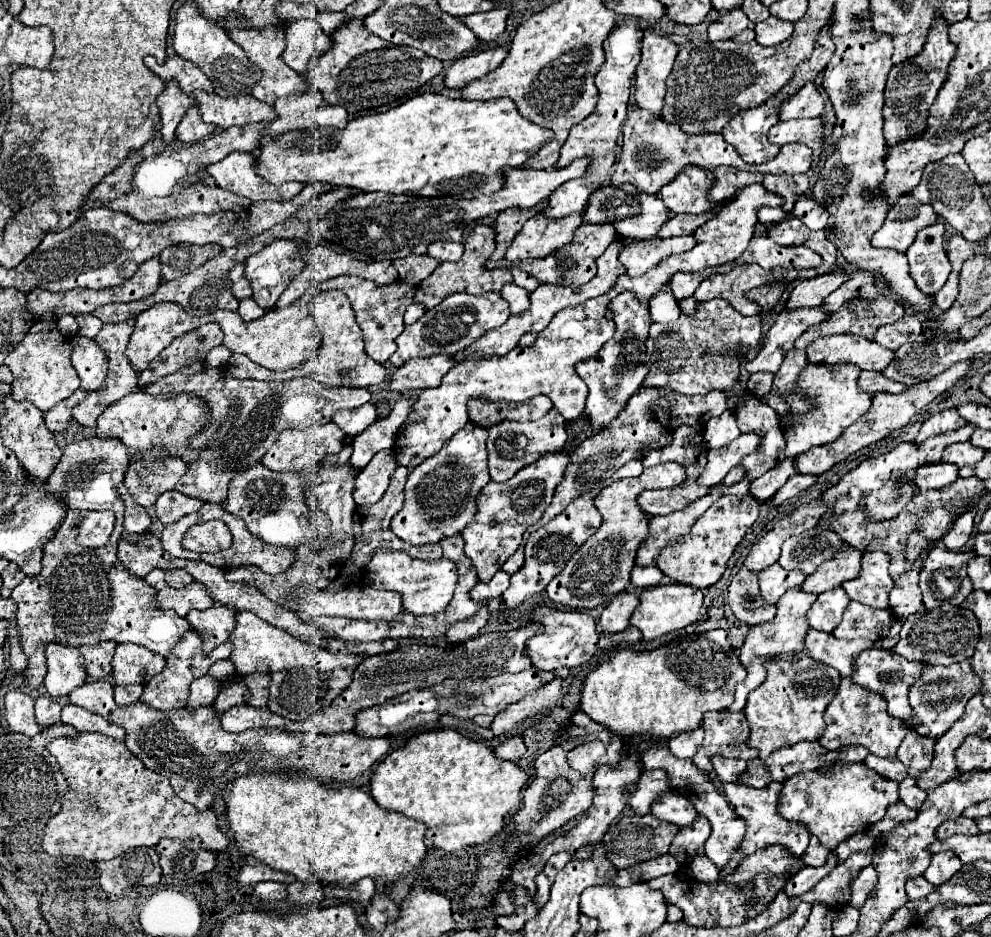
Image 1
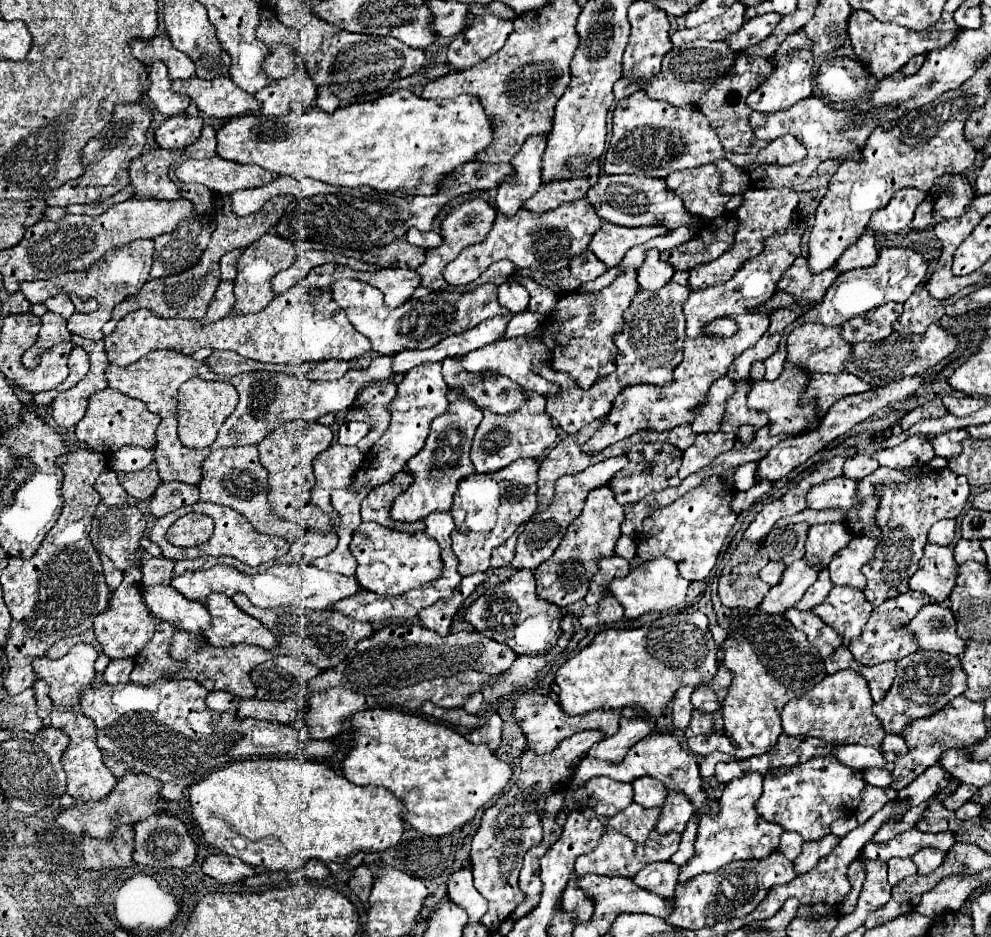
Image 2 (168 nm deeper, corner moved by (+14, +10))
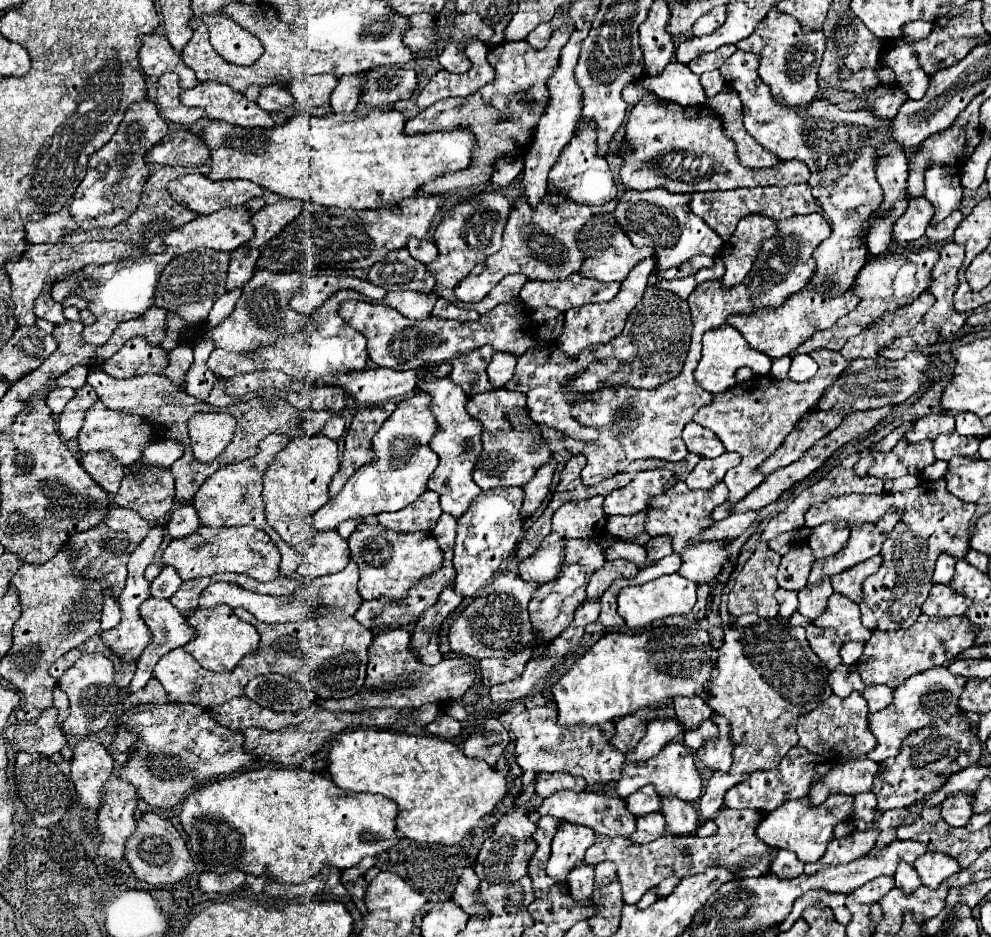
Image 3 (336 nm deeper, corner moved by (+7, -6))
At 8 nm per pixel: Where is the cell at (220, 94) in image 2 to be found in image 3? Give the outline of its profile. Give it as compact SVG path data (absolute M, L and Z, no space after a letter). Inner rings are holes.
M201 82L193 90L181 92L185 106L201 106L211 120L229 122L245 128L273 128L271 114L261 110L257 102L247 100L243 94L233 92L229 86L219 82Z

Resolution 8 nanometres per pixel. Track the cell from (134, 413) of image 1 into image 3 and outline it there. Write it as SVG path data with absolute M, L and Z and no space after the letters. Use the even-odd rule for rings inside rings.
M101 402L91 406L85 414L85 424L77 436L79 448L81 452L99 452L105 450L109 452L119 464L129 466L135 460L139 460L139 456L147 450L147 446L151 446L155 442L155 432L153 426L147 420L141 420L141 416L133 416L133 414L125 414L125 412L113 412L109 408L105 408Z

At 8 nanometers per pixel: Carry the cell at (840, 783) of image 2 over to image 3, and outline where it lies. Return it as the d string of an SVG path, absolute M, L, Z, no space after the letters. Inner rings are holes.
M837 792L829 796L823 804L819 804L819 808L809 808L807 798L787 800L785 804L781 804L781 808L775 808L773 812L765 814L755 834L769 846L795 852L797 858L803 862L815 862L825 854L827 844L833 840L835 824L845 822L845 820L853 820L853 796Z

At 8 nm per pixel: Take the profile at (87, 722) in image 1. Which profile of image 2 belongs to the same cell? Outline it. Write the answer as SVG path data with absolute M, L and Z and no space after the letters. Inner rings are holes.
M54 710L50 716L50 724L54 728L64 730L70 736L70 744L62 756L62 768L68 776L68 788L66 794L76 798L78 802L90 802L90 800L102 800L106 794L112 792L116 786L116 776L104 766L100 748L96 746L96 728L88 716L82 712L72 712L72 710Z

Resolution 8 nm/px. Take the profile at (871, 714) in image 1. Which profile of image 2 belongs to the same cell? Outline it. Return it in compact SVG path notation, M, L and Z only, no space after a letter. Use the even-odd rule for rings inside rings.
M842 670L838 674L826 676L814 690L806 692L800 698L790 700L782 710L782 726L790 736L812 736L820 738L832 746L840 744L862 744L862 746L880 746L884 740L882 724L878 718L870 714L874 702L870 700L870 692L866 688L866 680L854 670Z

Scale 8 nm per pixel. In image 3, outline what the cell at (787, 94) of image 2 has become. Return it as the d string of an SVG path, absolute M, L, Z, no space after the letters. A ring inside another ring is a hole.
M771 8L765 20L757 26L757 30L749 38L741 40L737 48L761 54L759 76L771 88L771 94L773 98L777 98L777 104L787 108L803 108L813 104L813 100L821 98L817 72L825 48L823 32L805 32L793 16L787 16L777 8Z

